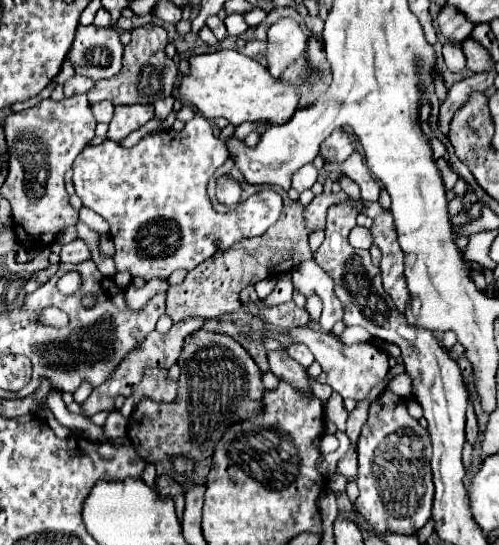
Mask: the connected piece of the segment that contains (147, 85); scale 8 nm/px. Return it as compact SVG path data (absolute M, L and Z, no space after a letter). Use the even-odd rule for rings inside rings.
M145 24L131 30L131 42L125 46L123 52L123 68L115 78L95 82L93 90L87 94L89 102L103 102L109 100L117 104L153 104L155 100L171 96L177 78L177 66L165 54L165 46L169 44L165 28L157 24Z

